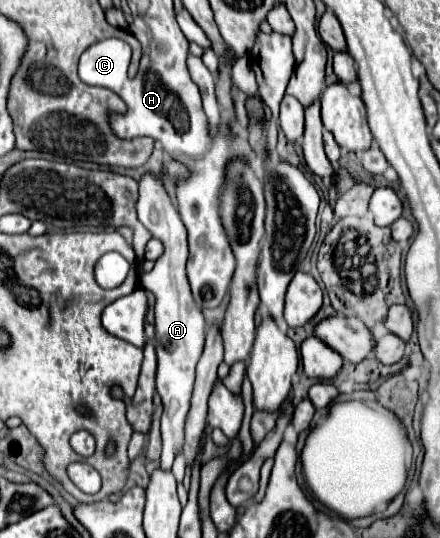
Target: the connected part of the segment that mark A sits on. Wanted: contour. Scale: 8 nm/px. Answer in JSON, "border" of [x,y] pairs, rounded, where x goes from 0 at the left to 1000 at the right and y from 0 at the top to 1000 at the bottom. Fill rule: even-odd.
{"border":[[[327,323],[318,335],[318,368],[309,379],[314,409],[345,431],[350,442],[368,446],[373,472],[368,483],[355,487],[341,509],[327,509],[318,528],[355,550],[355,658],[359,658],[359,695],[355,695],[355,725],[373,747],[368,770],[368,855],[364,870],[389,874],[395,859],[395,840],[414,833],[418,822],[418,777],[432,758],[432,732],[441,721],[441,691],[450,665],[464,647],[464,621],[468,599],[436,558],[427,517],[423,517],[423,480],[427,480],[427,454],[423,454],[423,424],[405,401],[400,383],[391,379],[386,364],[368,346],[364,327]]]}

